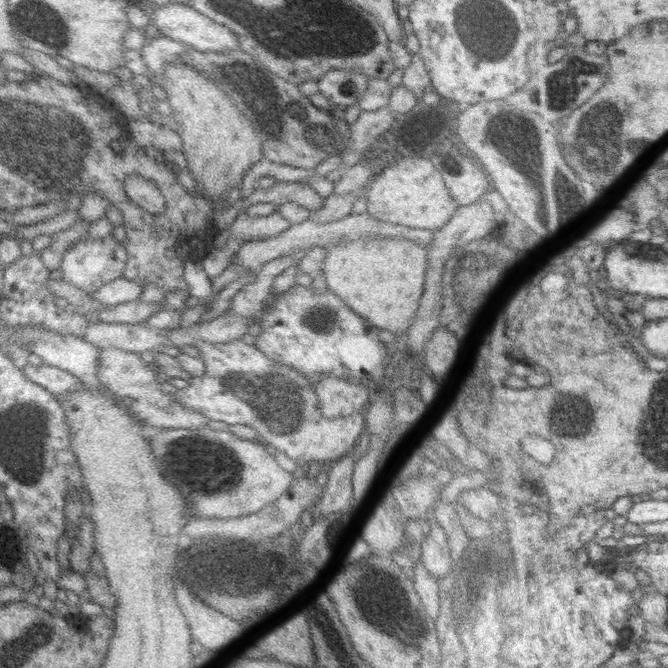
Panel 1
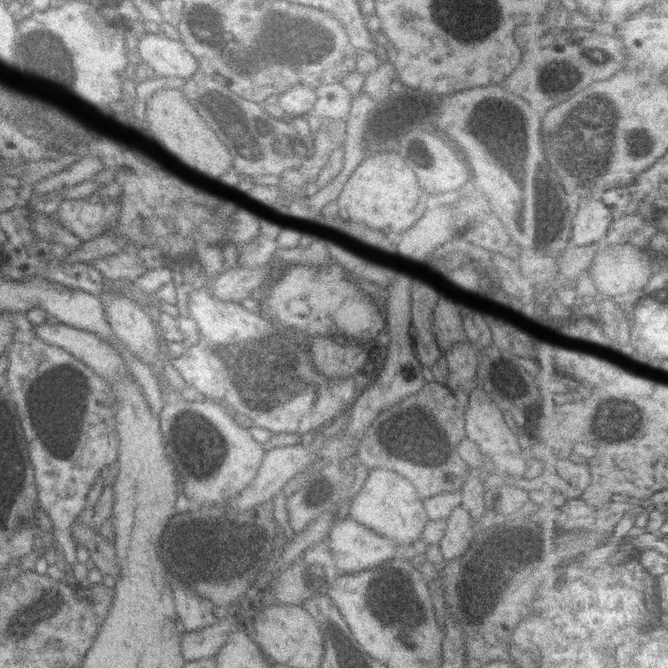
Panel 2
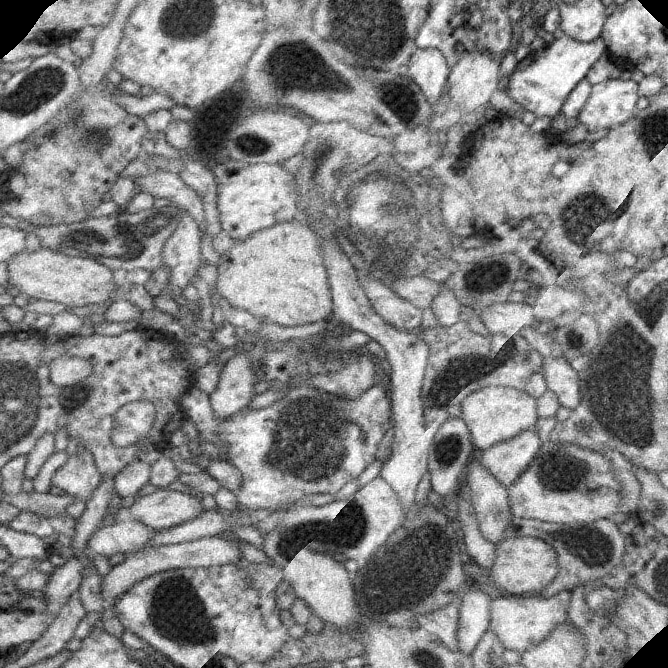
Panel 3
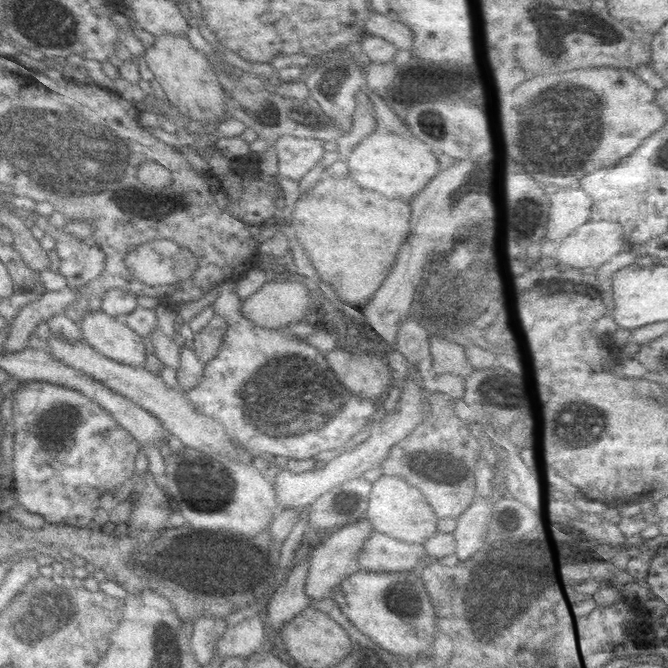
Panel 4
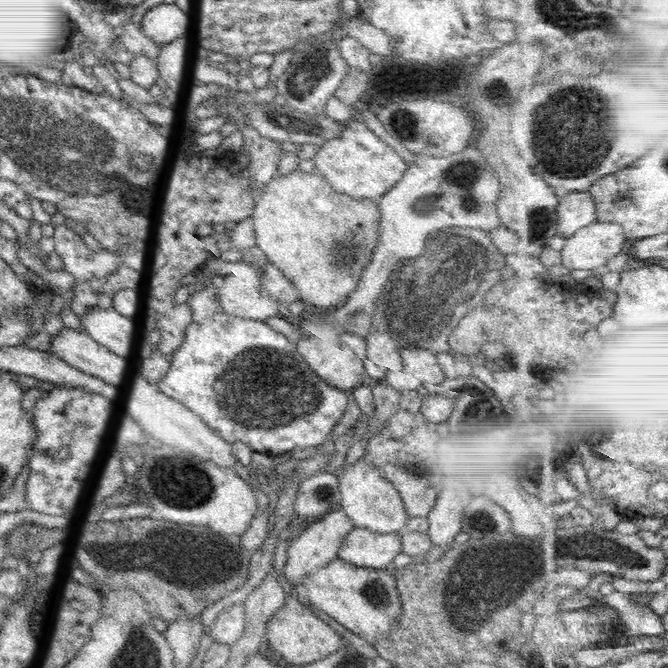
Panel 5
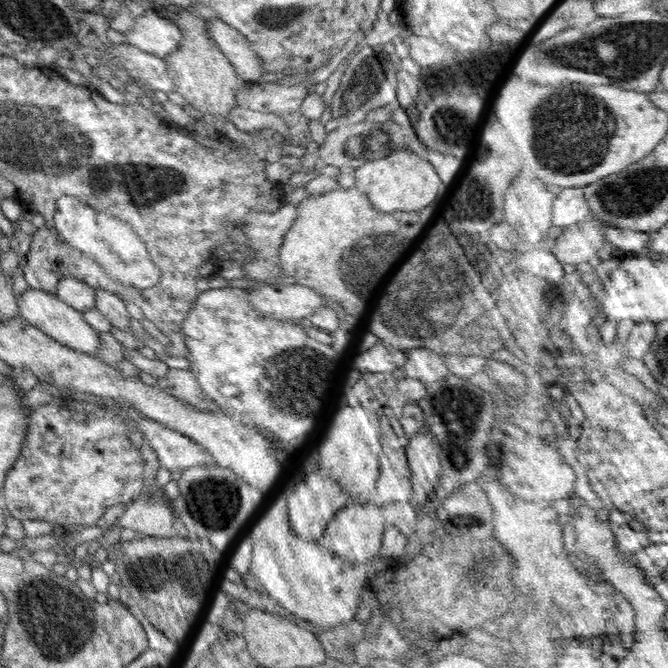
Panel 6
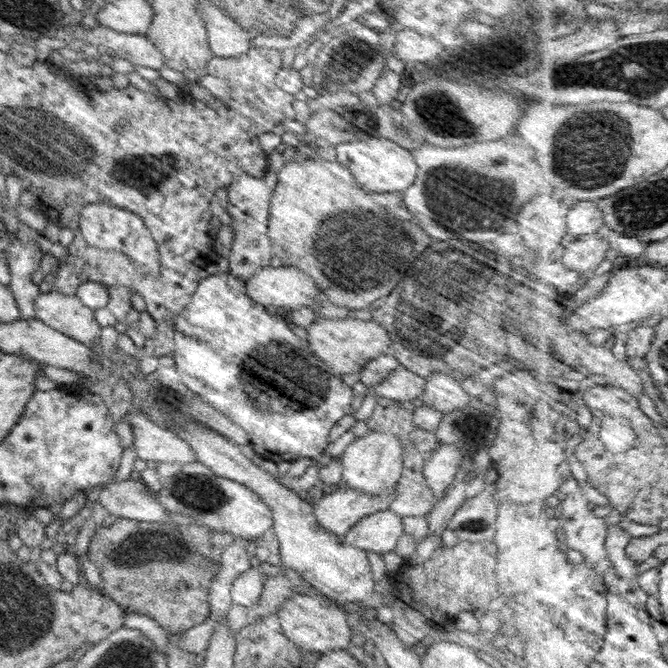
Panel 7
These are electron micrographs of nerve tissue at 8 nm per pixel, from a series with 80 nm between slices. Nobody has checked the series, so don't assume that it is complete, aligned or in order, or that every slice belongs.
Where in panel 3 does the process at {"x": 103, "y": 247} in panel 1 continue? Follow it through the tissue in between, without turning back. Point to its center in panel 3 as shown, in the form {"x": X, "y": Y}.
{"x": 78, "y": 477}

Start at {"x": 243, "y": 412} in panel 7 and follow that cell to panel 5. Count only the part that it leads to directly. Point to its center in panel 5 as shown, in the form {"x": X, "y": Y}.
{"x": 248, "y": 383}

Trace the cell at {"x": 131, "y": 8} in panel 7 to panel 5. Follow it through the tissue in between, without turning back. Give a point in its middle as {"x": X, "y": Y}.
{"x": 166, "y": 23}

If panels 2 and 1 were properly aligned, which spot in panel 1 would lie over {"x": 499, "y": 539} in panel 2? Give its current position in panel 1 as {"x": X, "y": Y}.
{"x": 475, "y": 551}

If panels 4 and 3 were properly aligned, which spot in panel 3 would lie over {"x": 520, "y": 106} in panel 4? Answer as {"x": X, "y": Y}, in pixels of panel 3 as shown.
{"x": 324, "y": 33}

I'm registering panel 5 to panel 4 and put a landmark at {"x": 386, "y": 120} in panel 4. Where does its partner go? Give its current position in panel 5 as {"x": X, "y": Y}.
{"x": 358, "y": 123}

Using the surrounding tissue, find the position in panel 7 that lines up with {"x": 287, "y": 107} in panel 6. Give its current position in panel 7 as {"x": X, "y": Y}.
{"x": 264, "y": 78}

